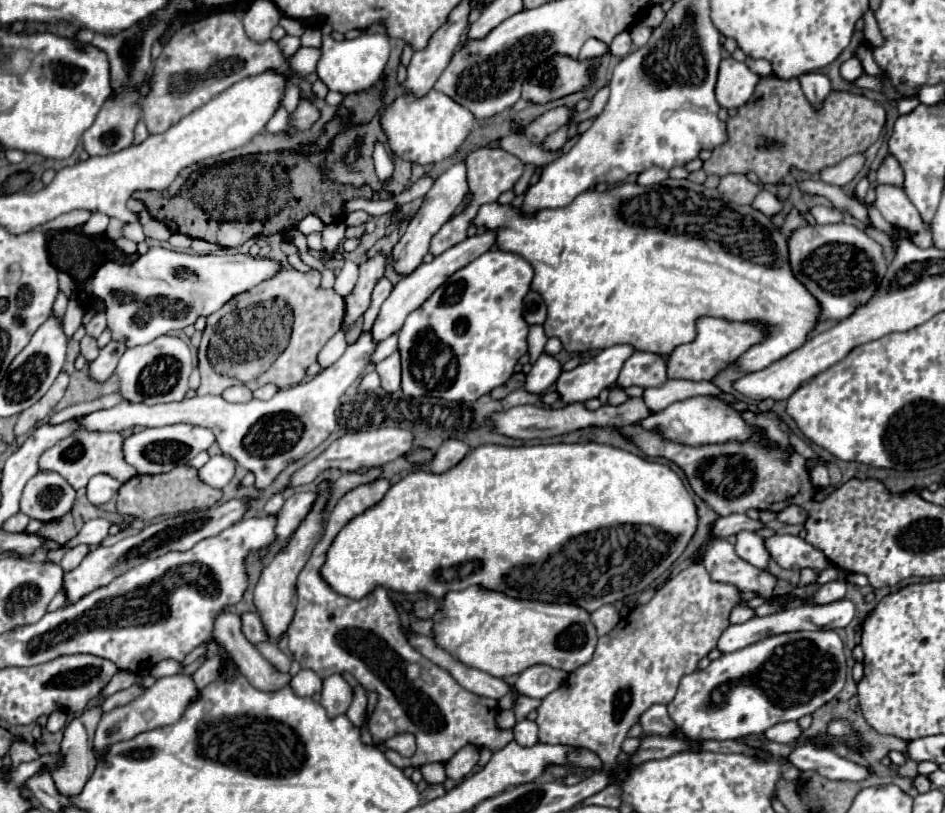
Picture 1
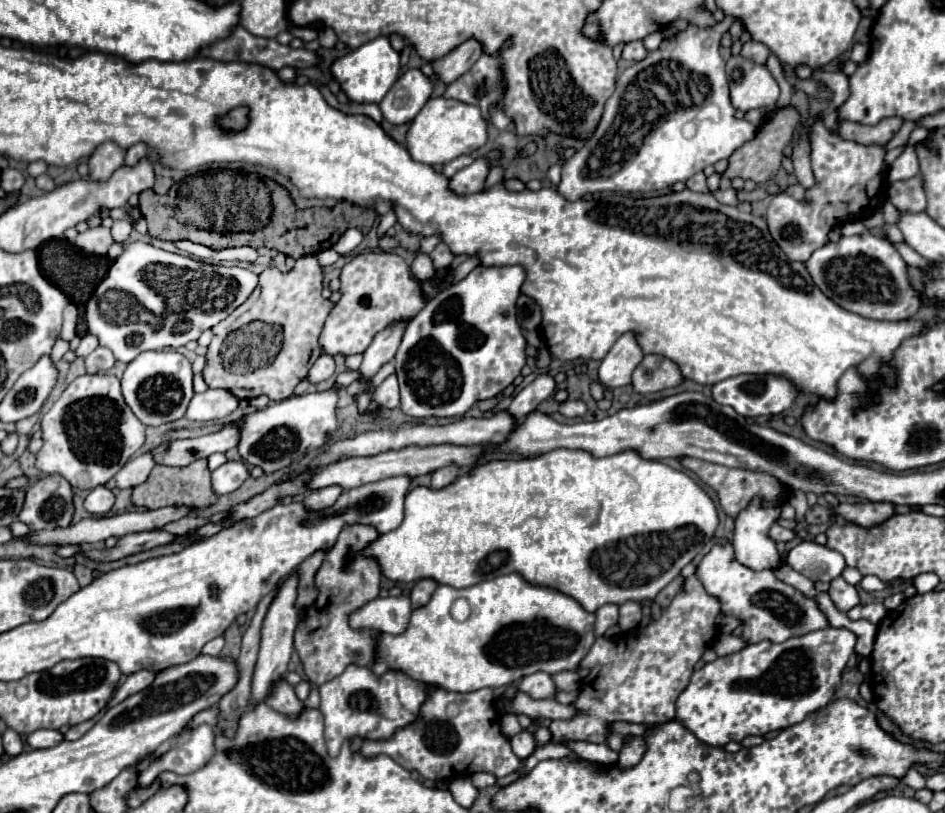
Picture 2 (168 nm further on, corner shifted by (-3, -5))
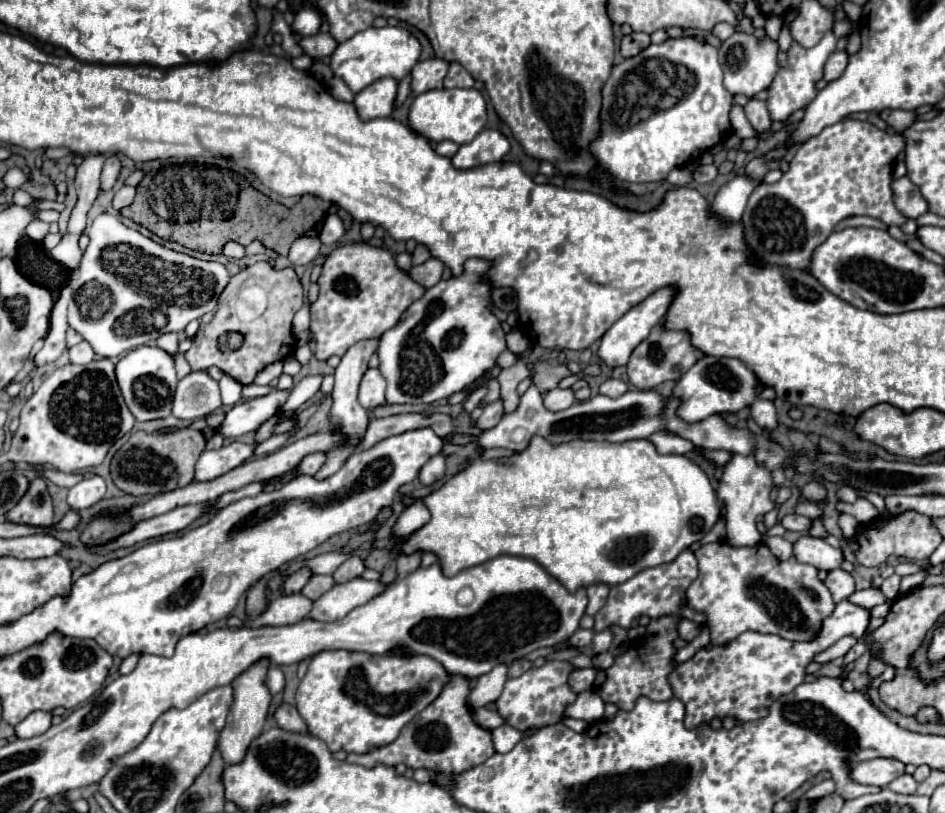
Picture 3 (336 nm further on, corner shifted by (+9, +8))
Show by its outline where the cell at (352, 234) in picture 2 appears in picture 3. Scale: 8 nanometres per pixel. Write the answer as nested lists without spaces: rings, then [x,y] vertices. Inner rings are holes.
[[[330,214],[326,216],[324,220],[324,226],[320,230],[320,240],[322,244],[336,244],[344,234],[344,226],[342,226],[342,220],[336,216],[336,214]]]

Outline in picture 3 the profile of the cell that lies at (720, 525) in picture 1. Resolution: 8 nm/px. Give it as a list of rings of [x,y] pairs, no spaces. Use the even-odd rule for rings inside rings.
[[[788,514],[784,520],[782,520],[782,526],[786,530],[796,530],[796,532],[808,532],[810,526],[812,526],[812,518],[806,518],[806,516],[798,516],[798,514]]]

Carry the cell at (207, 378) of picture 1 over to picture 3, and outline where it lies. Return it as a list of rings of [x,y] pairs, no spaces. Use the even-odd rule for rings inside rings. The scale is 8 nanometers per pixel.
[[[258,262],[250,268],[244,268],[230,278],[228,286],[218,298],[218,306],[204,314],[200,320],[200,330],[192,338],[192,346],[184,356],[193,371],[218,366],[224,374],[232,376],[240,384],[250,384],[264,366],[276,360],[284,360],[286,354],[296,350],[292,318],[302,308],[302,304],[302,284],[292,268],[276,270],[268,262]],[[224,332],[242,332],[242,346],[230,352],[222,352],[218,348],[218,338]]]

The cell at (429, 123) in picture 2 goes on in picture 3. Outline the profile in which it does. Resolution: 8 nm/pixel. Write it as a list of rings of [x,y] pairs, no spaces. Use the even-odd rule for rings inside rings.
[[[452,88],[452,90],[428,90],[414,98],[410,108],[410,126],[428,140],[442,142],[452,140],[456,144],[472,142],[486,126],[486,100],[476,88]]]

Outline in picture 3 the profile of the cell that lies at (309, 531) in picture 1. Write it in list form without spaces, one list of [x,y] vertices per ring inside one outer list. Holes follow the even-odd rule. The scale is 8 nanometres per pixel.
[[[258,662],[258,666],[252,666],[250,670],[246,670],[246,674],[240,674],[232,684],[234,686],[234,704],[228,714],[226,730],[220,734],[220,748],[218,748],[226,766],[242,762],[248,752],[248,746],[252,744],[252,740],[256,740],[262,734],[262,730],[266,726],[268,706],[270,706],[270,698],[272,698],[264,684],[266,672],[268,672],[268,662]]]

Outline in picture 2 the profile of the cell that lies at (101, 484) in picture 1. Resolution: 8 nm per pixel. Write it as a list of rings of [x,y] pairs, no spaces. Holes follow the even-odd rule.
[[[106,485],[92,489],[84,501],[86,511],[92,515],[106,515],[112,509],[112,505],[114,505],[114,493]]]

